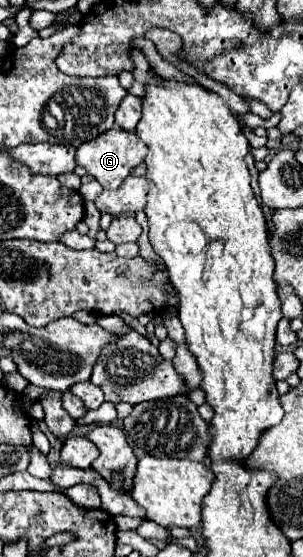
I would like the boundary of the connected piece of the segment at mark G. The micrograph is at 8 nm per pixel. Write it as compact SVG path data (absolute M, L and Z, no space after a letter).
M111 128L109 132L103 132L101 136L89 142L83 142L77 148L75 160L77 160L77 166L83 166L87 174L91 174L103 188L115 190L129 176L131 168L143 162L145 154L147 154L147 146L137 138L135 132L125 132L123 128Z

